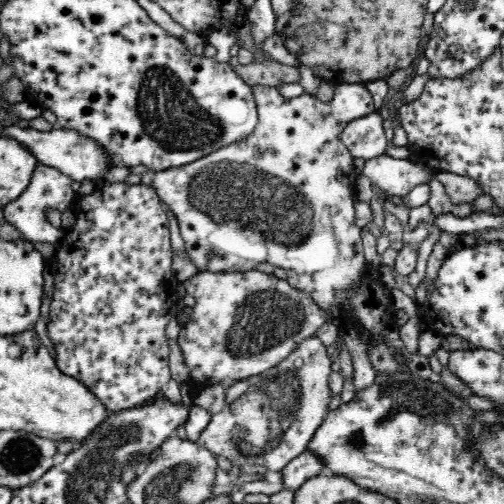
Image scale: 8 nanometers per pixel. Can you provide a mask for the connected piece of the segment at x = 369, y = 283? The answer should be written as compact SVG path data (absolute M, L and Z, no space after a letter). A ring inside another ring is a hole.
M342 83L341 85L335 85L335 92L333 98L329 102L322 102L314 95L308 95L305 92L299 96L286 100L284 96L280 95L280 92L274 86L264 86L263 84L252 84L252 95L254 95L254 101L256 101L256 108L258 111L258 122L242 140L238 142L232 142L228 146L214 150L190 164L184 166L178 166L174 169L161 170L154 176L153 188L156 190L158 197L160 197L164 203L170 207L170 210L176 215L178 219L180 234L184 241L184 247L186 253L190 255L191 261L196 266L199 266L202 270L208 270L213 273L235 273L240 271L252 270L256 265L261 262L268 262L274 267L283 268L287 275L287 281L296 287L298 290L308 293L313 301L322 308L327 314L334 325L337 327L337 336L340 344L346 345L348 352L350 353L350 359L352 359L353 366L353 381L357 390L364 388L364 386L370 386L370 382L374 379L376 372L405 372L405 368L408 364L403 360L401 355L394 351L392 348L388 348L382 343L380 334L384 328L390 328L390 326L400 325L400 318L397 316L396 308L390 299L390 290L386 287L382 287L382 284L378 282L378 276L372 276L368 271L364 271L368 268L366 260L364 259L364 248L362 245L362 238L360 230L355 223L355 206L356 198L355 194L355 171L354 171L354 157L346 151L344 143L341 139L342 131L346 128L346 125L352 120L362 118L367 114L376 112L375 102L370 94L370 91L366 89L366 86L362 83ZM353 286L353 293L349 299L342 299L346 288ZM362 325L366 328L366 332L373 334L375 341L373 347L369 347L368 343L364 341L360 335L358 335L355 326Z

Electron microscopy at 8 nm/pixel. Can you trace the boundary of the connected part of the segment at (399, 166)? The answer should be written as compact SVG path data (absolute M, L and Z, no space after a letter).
M386 153L368 158L362 168L362 174L371 180L372 186L385 190L389 196L407 197L416 186L429 184L429 180L435 178L435 171L424 167L418 162L410 162L407 159L392 158Z

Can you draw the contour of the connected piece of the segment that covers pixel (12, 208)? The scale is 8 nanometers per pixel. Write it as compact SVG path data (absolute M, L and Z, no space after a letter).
M40 163L34 169L30 188L26 188L26 192L18 197L18 200L10 202L3 209L4 220L14 226L26 241L58 244L65 236L65 230L55 228L52 224L49 224L44 217L44 211L52 208L52 210L58 210L63 213L67 208L74 207L76 193L72 190L72 182L72 179L62 174L59 170Z

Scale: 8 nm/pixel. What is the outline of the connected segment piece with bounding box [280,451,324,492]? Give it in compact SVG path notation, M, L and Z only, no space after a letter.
M306 451L288 462L280 473L282 473L282 485L284 485L282 489L292 492L300 488L309 478L324 474L319 458Z

